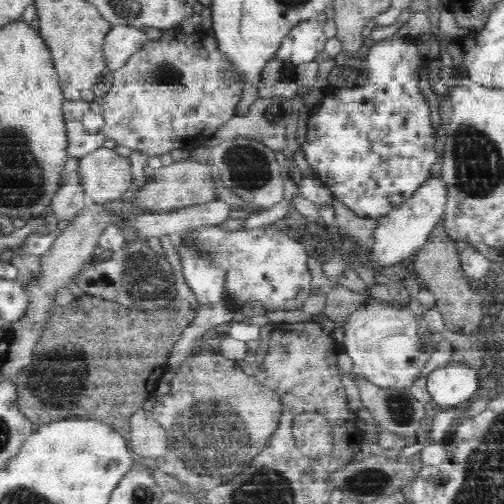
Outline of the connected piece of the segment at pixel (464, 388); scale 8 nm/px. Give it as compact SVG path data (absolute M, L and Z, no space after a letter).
M450 360L433 370L425 379L433 404L458 406L470 404L482 392L479 372L464 362Z

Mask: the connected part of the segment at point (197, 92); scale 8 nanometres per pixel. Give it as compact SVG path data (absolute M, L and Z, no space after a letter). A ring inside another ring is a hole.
M176 23L168 26L168 29L162 29L160 38L146 42L144 46L141 47L141 50L138 50L135 54L126 58L126 60L128 60L126 64L122 64L120 68L116 68L116 70L113 71L114 81L108 92L102 97L94 97L92 103L89 104L90 110L104 117L105 124L100 130L106 135L106 138L114 140L118 146L126 146L126 148L130 148L130 150L137 153L142 153L147 157L158 157L173 148L192 151L195 147L200 146L201 143L205 143L206 140L219 129L222 123L230 121L235 115L235 109L237 108L240 96L242 96L242 90L244 90L244 85L246 84L243 72L241 72L239 66L237 66L235 62L232 62L231 58L228 58L228 55L220 49L220 41L218 41L216 36L207 36L202 30L200 32L194 32L194 34L186 34L183 30L186 29L186 26L188 26L186 23Z

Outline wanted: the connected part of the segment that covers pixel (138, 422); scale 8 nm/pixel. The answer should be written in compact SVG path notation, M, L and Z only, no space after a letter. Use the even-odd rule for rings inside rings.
M142 407L132 414L129 428L130 449L138 457L155 461L168 450L167 430L155 419L151 410Z

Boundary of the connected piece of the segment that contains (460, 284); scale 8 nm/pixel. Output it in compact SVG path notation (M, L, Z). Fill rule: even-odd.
M445 212L434 224L421 250L414 256L414 276L435 294L438 300L436 308L441 312L443 322L452 323L452 330L461 330L458 333L470 334L477 330L478 324L482 321L487 300L482 300L479 292L472 289L468 280L464 278L460 259L462 244L448 234L444 228L444 219Z

